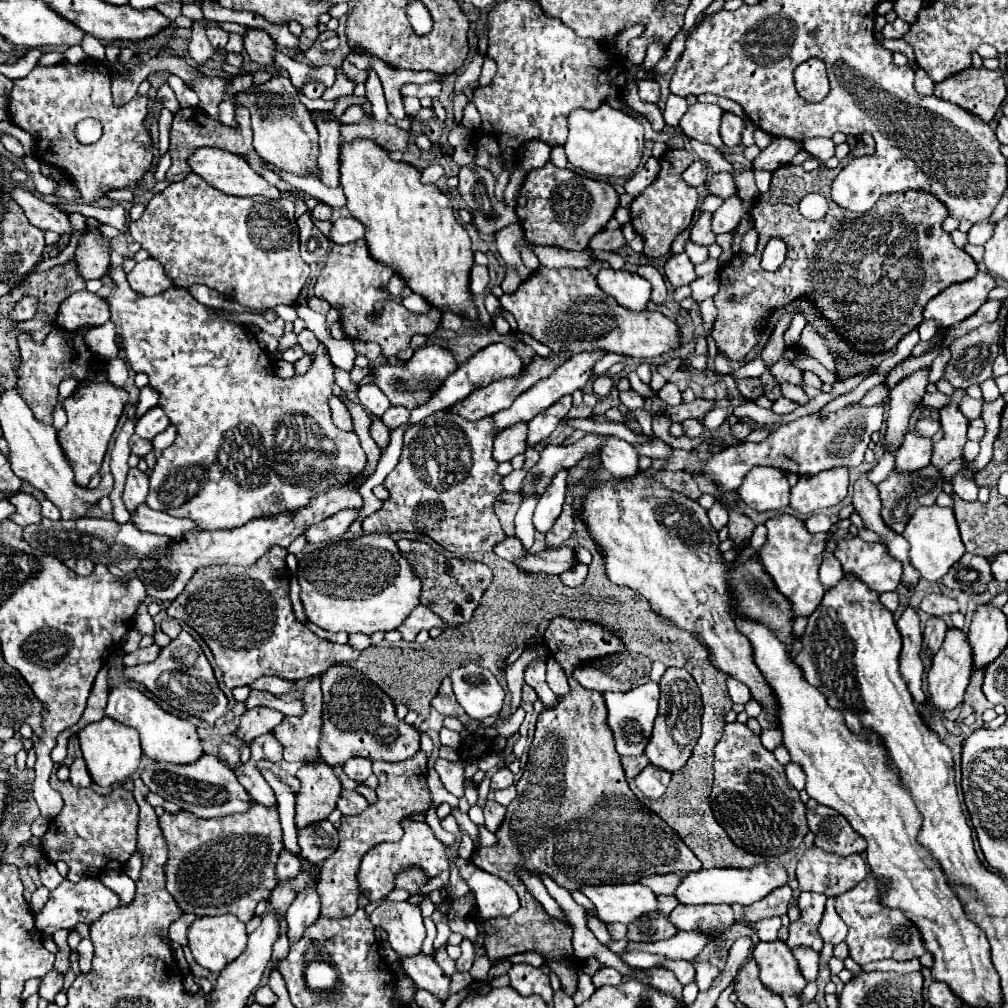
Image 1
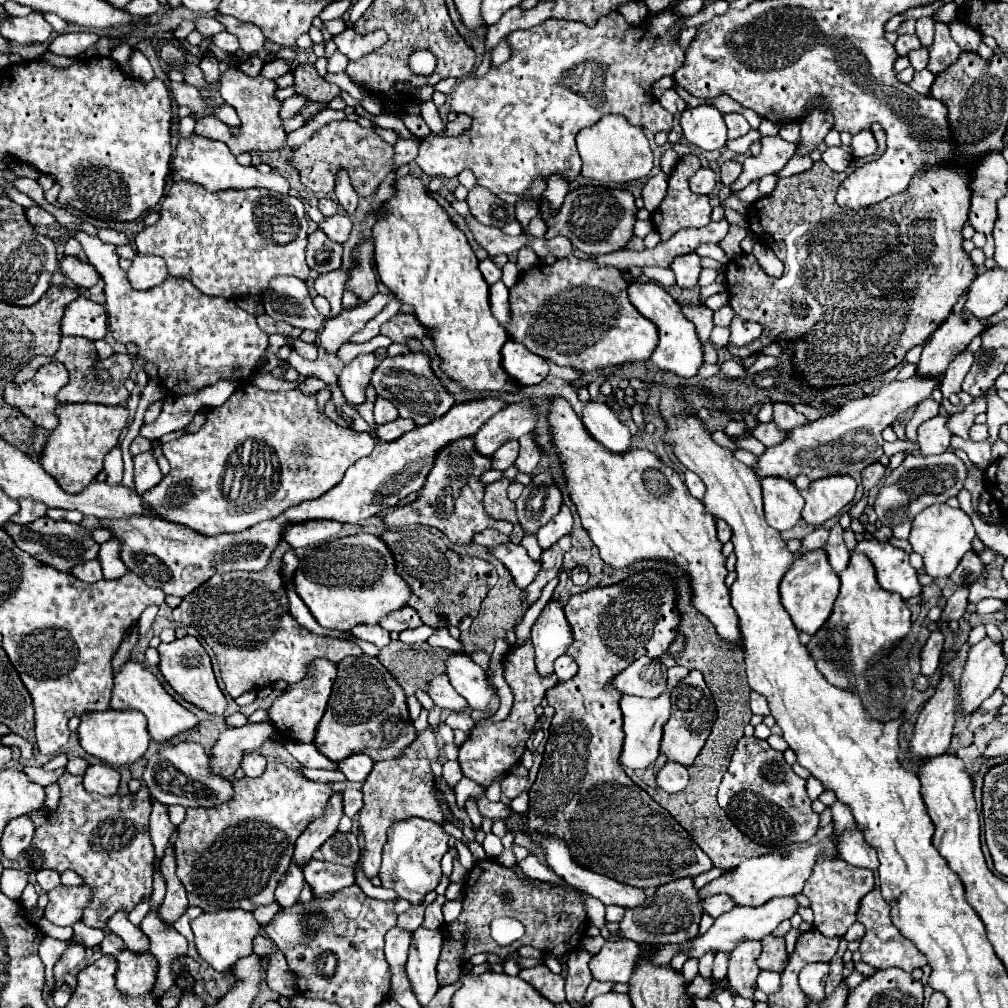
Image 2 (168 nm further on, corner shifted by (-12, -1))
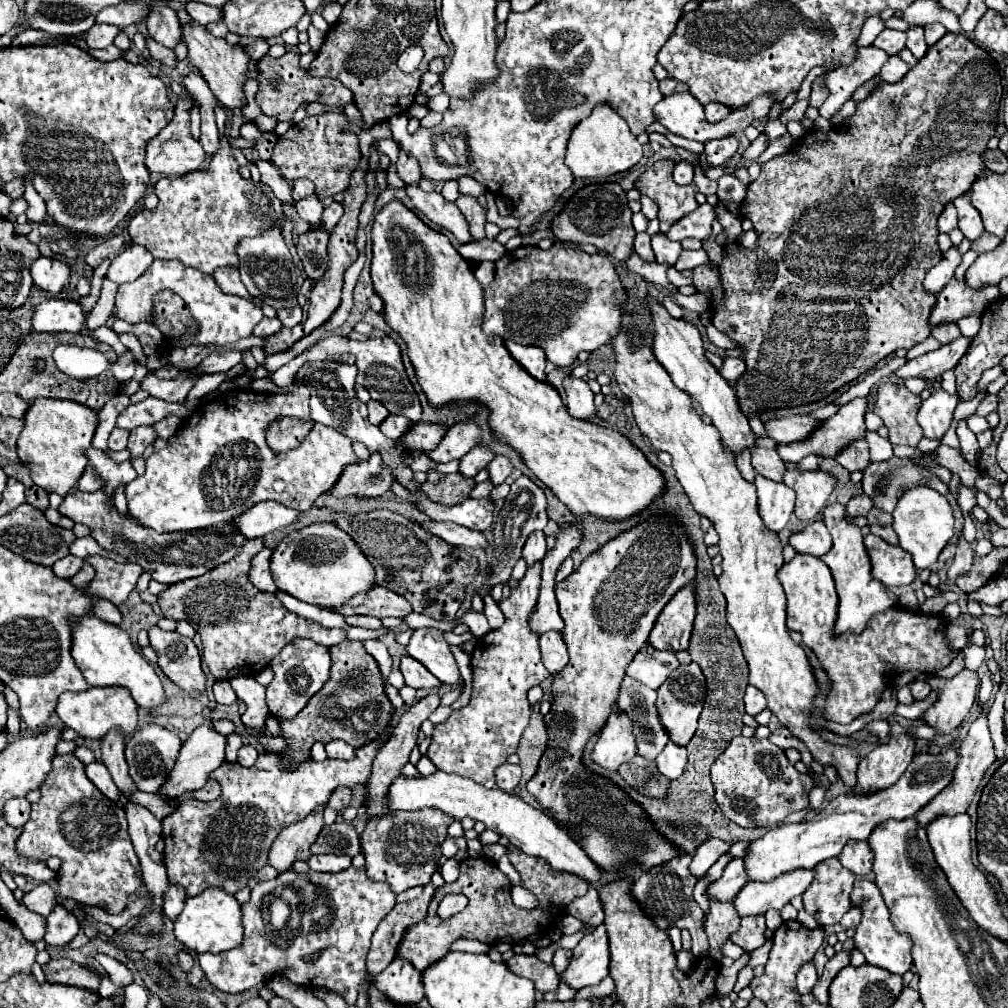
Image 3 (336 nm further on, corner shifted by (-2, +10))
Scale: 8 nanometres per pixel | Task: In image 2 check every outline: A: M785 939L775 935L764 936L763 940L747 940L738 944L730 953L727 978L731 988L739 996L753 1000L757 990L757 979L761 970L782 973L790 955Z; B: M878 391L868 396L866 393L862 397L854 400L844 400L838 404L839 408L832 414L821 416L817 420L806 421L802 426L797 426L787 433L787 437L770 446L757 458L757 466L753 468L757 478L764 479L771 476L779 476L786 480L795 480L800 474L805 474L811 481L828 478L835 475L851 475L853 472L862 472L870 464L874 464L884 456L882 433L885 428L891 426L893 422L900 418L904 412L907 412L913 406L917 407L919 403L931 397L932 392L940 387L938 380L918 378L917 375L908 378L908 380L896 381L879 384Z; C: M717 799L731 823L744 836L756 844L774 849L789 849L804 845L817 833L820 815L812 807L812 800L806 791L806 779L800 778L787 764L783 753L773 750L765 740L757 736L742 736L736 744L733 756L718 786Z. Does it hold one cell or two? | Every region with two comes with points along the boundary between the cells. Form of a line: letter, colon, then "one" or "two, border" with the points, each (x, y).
A: two, border (760, 941), (761, 951), (755, 962), (761, 969)
B: one
C: one

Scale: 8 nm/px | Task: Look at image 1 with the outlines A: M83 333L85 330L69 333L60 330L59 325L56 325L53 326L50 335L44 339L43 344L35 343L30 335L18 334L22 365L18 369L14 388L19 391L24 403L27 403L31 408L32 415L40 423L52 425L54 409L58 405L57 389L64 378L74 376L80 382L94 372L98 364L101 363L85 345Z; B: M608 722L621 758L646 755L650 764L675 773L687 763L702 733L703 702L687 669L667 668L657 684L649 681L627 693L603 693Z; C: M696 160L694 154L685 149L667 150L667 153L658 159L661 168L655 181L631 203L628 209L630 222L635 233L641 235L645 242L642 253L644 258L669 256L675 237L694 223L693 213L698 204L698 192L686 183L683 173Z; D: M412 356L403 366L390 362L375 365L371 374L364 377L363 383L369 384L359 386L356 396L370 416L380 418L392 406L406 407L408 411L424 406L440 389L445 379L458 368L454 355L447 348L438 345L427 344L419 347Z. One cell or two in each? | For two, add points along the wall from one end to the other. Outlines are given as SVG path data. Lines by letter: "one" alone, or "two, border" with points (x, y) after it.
A: one
B: two, border (659, 684), (657, 713), (644, 753)
C: one
D: two, border (369, 384), (373, 383), (392, 405)

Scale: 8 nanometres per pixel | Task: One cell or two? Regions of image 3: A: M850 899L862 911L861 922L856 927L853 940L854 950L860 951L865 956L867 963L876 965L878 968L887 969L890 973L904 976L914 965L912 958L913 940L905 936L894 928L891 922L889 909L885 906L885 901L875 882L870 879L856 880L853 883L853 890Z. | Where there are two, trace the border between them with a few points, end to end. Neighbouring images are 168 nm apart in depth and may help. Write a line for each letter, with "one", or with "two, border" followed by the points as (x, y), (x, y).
A: one

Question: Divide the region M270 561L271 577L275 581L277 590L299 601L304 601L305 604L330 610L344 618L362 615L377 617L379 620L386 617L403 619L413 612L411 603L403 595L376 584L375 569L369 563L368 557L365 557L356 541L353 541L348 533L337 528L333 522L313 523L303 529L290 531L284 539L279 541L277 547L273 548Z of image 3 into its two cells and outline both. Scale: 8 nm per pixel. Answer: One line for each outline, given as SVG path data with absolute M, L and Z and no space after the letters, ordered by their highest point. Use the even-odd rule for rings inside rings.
M333 522L313 523L303 529L290 531L274 547L270 572L277 590L305 604L339 610L357 593L369 592L376 584L375 569L356 541Z
M375 584L374 588L369 589L369 592L357 593L339 610L330 608L330 611L342 615L344 618L362 615L377 617L377 619L382 620L386 617L401 617L403 619L413 612L413 608L403 595Z

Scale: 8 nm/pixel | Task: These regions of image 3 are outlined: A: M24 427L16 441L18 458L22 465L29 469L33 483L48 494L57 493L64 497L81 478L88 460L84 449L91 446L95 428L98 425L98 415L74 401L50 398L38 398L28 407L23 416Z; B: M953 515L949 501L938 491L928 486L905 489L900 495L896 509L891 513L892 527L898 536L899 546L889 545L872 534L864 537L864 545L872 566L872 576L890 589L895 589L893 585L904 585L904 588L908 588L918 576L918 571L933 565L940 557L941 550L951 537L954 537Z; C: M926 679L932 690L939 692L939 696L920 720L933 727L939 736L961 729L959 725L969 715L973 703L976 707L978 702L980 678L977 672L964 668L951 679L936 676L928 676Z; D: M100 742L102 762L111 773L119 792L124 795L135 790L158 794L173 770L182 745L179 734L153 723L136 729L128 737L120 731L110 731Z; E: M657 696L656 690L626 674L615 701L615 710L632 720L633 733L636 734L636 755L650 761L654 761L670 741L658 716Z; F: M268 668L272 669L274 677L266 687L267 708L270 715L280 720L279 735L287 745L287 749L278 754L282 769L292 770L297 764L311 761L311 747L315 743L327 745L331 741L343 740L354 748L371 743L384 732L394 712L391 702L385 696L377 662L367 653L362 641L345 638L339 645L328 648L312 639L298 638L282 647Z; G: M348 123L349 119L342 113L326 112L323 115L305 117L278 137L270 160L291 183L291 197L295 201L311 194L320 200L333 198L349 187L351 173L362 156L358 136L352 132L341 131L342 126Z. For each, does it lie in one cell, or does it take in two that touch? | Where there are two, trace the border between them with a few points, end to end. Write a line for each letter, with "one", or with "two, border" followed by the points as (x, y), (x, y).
A: one
B: two, border (899, 546), (909, 554), (914, 566), (918, 570)
C: one
D: two, border (127, 737), (123, 753), (127, 772), (136, 789)
E: one
F: two, border (329, 648), (331, 666), (329, 677), (325, 684), (291, 719), (280, 720)
G: two, border (291, 183), (296, 178), (308, 178), (314, 185), (314, 193)

